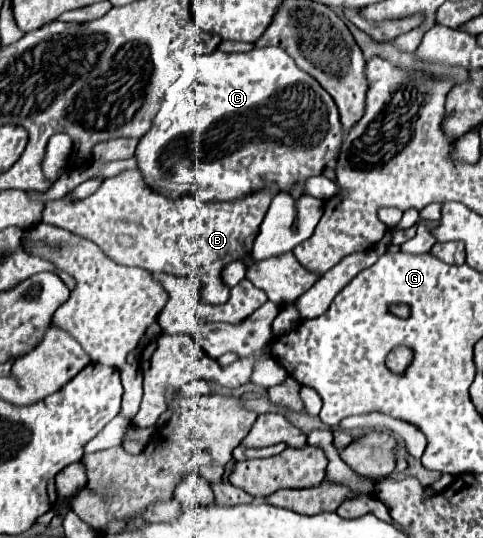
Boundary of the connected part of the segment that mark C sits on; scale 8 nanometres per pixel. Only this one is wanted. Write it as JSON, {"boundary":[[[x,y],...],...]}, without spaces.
{"boundary":[[[268,46],[268,48],[254,48],[250,52],[232,52],[232,54],[222,52],[222,50],[214,50],[212,54],[200,56],[200,76],[198,76],[198,80],[186,90],[186,98],[178,100],[174,112],[166,120],[162,120],[160,124],[154,122],[150,132],[142,136],[142,140],[140,140],[138,148],[136,148],[136,156],[138,156],[138,168],[142,170],[146,182],[152,188],[156,188],[158,192],[168,194],[172,198],[192,194],[202,202],[212,202],[212,200],[224,202],[224,200],[236,200],[236,198],[240,198],[244,194],[256,192],[266,182],[276,182],[280,192],[288,192],[292,184],[300,184],[308,176],[320,174],[326,166],[334,168],[342,138],[344,138],[344,130],[342,130],[342,124],[340,124],[340,114],[338,114],[336,104],[334,104],[334,98],[310,74],[300,70],[282,48]]]}

